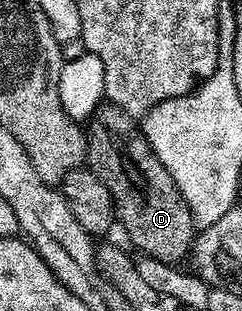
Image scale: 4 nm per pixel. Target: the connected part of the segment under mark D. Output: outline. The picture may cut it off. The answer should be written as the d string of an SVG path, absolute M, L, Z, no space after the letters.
M99 105L86 122L86 166L106 184L114 200L119 225L124 225L129 240L141 250L139 253L176 266L191 255L198 227L190 216L186 200L182 200L182 192L178 192L178 184L174 184L170 172L162 168L158 156L144 138L143 129L132 122L135 122L133 117L122 108Z

